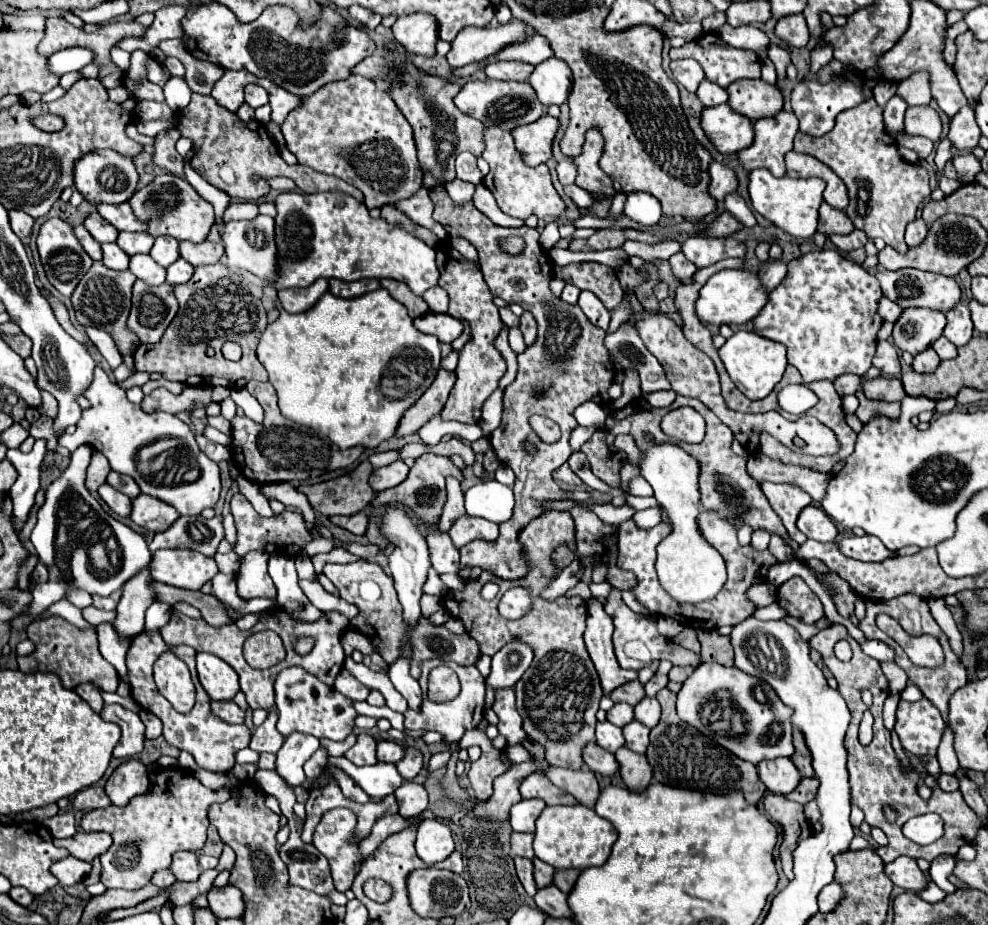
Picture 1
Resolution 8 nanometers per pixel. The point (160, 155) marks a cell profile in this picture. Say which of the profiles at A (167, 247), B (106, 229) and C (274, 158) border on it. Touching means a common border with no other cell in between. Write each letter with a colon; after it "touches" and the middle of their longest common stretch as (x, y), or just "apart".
A: apart
B: apart
C: touches (179, 131)

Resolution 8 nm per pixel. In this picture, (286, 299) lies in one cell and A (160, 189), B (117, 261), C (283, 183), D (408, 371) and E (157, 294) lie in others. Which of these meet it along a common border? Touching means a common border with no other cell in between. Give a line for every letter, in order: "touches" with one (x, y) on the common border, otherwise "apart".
A: apart
B: apart
C: apart
D: touches (306, 309)
E: apart

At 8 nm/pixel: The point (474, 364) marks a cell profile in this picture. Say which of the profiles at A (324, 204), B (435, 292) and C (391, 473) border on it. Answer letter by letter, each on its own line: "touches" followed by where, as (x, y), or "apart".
A: touches (437, 266)
B: touches (447, 295)
C: apart

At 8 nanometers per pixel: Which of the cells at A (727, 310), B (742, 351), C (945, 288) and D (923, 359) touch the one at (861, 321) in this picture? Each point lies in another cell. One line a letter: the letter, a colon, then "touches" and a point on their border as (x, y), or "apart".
A: touches (763, 306)
B: touches (773, 341)
C: touches (879, 285)
D: apart

